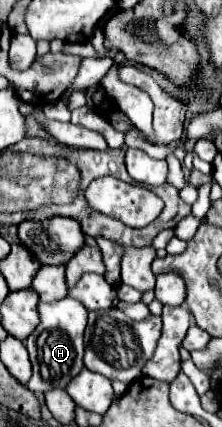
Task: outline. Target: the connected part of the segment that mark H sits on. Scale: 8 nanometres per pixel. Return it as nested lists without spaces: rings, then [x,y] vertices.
[[[65,297],[55,303],[39,303],[41,323],[37,329],[27,337],[25,347],[32,364],[32,375],[27,383],[29,391],[51,391],[51,389],[65,389],[67,383],[81,373],[83,365],[83,351],[85,351],[85,323],[87,323],[87,309],[71,297]]]

